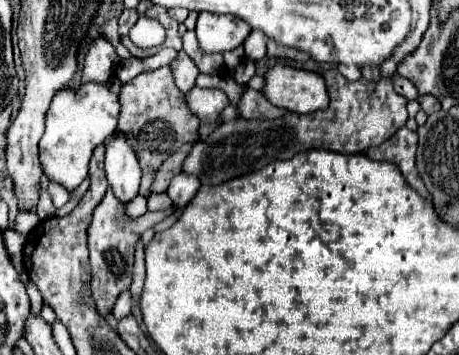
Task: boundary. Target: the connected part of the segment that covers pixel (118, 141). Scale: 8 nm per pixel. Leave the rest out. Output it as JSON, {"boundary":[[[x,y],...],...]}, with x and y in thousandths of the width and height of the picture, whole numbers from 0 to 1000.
{"boundary":[[[255,369],[251,392],[233,414],[229,431],[229,487],[237,527],[246,532],[246,549],[264,572],[281,572],[303,544],[303,510],[307,510],[307,476],[298,459],[298,442],[290,420],[277,408],[272,380]]]}

